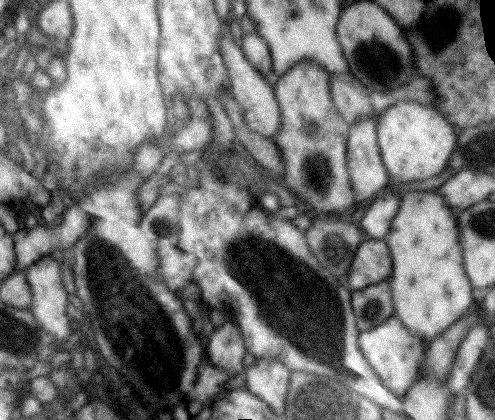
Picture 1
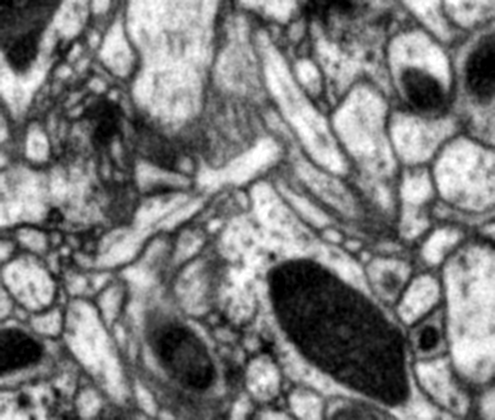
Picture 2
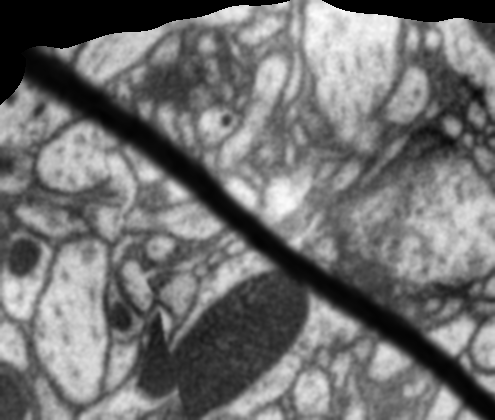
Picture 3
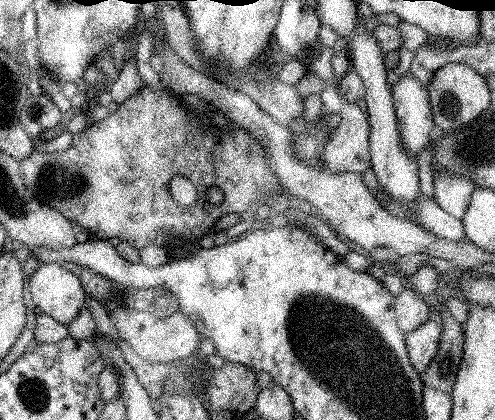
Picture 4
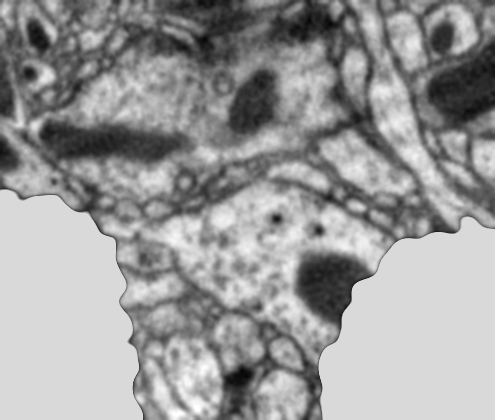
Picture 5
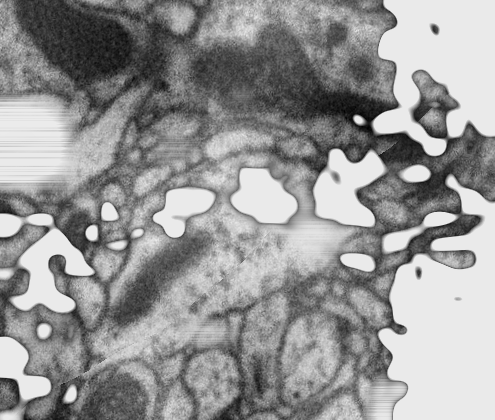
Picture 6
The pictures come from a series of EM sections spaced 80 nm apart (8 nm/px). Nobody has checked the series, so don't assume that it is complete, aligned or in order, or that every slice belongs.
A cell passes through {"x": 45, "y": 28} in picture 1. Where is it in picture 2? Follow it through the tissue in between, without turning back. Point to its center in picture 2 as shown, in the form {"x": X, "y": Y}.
{"x": 116, "y": 54}

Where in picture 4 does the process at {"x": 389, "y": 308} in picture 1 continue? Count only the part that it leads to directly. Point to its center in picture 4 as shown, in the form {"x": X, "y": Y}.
{"x": 441, "y": 375}

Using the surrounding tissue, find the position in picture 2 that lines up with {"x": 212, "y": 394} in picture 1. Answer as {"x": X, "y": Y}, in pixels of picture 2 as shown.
{"x": 247, "y": 415}

